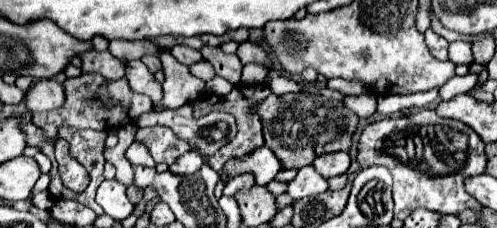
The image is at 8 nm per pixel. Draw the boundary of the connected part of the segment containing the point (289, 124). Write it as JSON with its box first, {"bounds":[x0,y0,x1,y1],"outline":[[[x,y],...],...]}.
{"bounds":[256,93,358,169],"outline":[[[288,93],[288,95],[270,95],[256,105],[264,125],[266,145],[282,161],[284,169],[300,169],[310,165],[318,155],[348,151],[352,145],[352,135],[358,127],[358,115],[344,107],[344,101],[334,101],[324,95],[312,93]]]}

